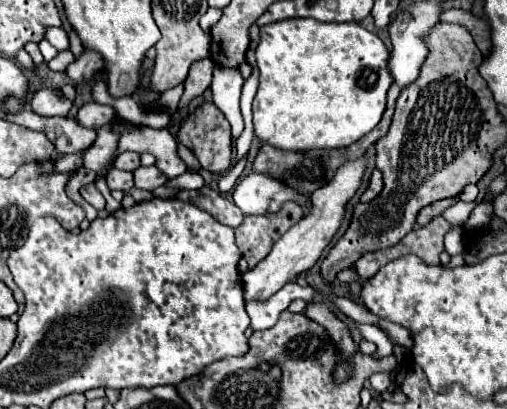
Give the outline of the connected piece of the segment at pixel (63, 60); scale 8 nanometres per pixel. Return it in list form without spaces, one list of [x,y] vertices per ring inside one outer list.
[[[68,50],[68,52],[58,52],[58,56],[54,60],[48,62],[48,68],[54,70],[54,72],[64,72],[64,68],[74,60],[74,54]]]

